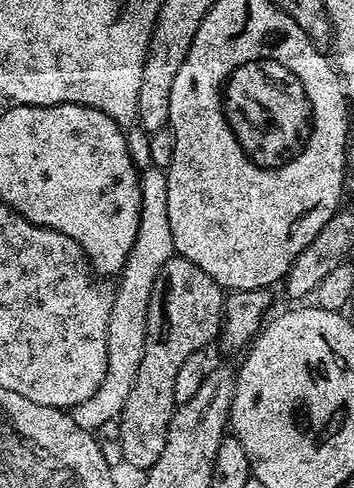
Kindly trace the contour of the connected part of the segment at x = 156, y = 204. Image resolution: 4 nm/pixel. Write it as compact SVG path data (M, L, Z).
M147 164L145 166L145 168L143 168L141 170L141 172L139 172L139 174L138 174L138 178L140 179L140 227L136 231L136 243L132 243L132 251L128 251L128 259L124 263L124 267L122 268L120 276L117 278L117 281L119 280L118 281L118 289L117 289L117 285L116 285L116 290L113 292L113 294L114 294L114 303L112 305L112 315L108 319L108 363L106 364L106 370L104 371L104 379L100 383L100 387L96 387L96 391L94 392L94 394L92 394L92 396L90 396L88 399L84 399L84 403L80 403L79 405L75 405L73 410L72 410L72 416L74 418L74 421L75 421L76 424L78 424L78 426L80 426L81 429L89 429L91 431L97 431L98 428L100 426L102 426L104 423L108 423L109 421L114 421L122 413L122 408L124 407L124 403L128 399L128 391L132 391L132 387L134 386L134 383L136 381L136 375L138 374L138 368L140 367L140 359L144 355L144 343L146 342L146 316L148 315L148 303L150 302L150 296L152 295L152 287L156 283L156 279L160 275L160 271L164 267L164 263L168 263L168 259L170 257L175 256L174 244L172 243L172 223L168 223L168 179L166 178L166 171L164 169L157 169L155 167L155 165L152 165L152 164Z

